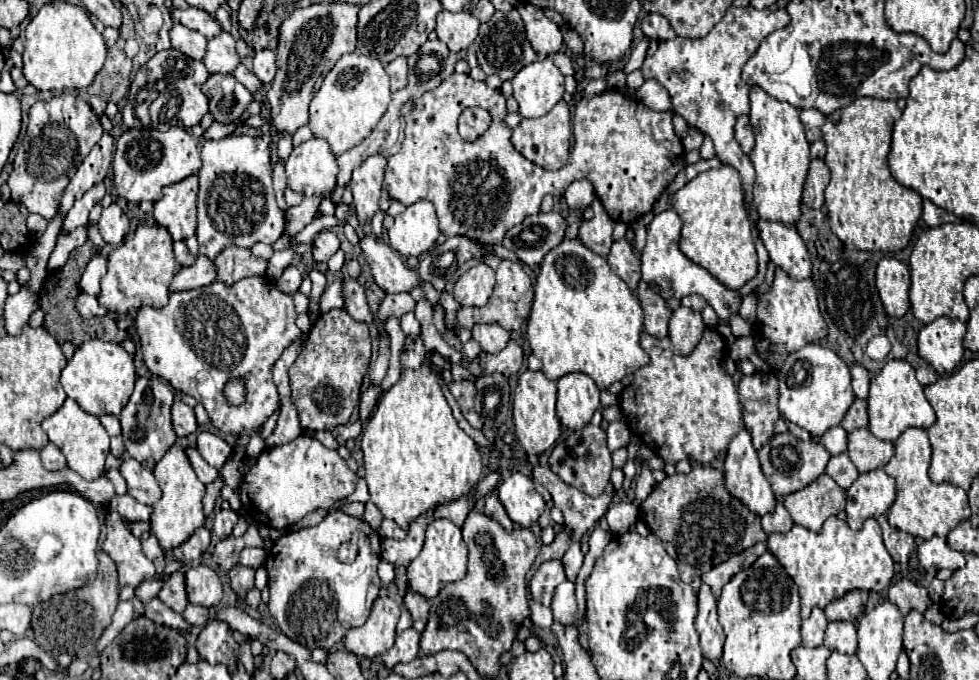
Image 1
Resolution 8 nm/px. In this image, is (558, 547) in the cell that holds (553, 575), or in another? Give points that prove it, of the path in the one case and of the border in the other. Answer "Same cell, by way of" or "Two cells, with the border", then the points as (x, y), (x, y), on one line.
Two cells, with the border (527, 585), (531, 583), (533, 575), (537, 573), (539, 567), (541, 567), (543, 563), (546, 563), (547, 561), (561, 560)

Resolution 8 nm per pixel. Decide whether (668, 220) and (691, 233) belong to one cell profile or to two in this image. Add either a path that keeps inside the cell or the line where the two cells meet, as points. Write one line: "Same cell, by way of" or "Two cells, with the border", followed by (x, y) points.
Two cells, with the border (671, 207), (677, 212), (677, 215), (679, 215), (683, 222), (679, 249), (685, 254), (685, 257), (688, 257), (693, 263), (707, 270)

